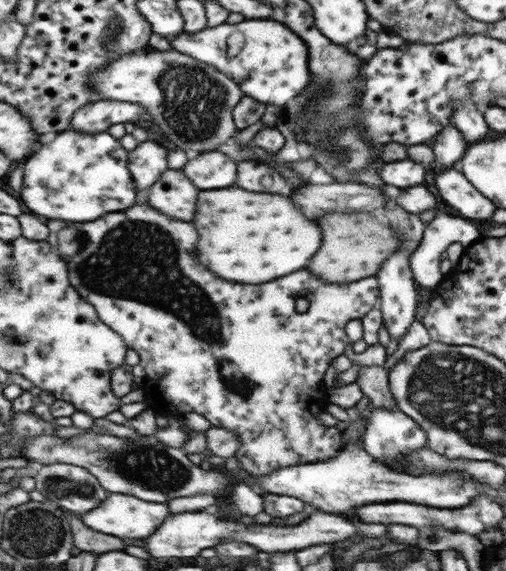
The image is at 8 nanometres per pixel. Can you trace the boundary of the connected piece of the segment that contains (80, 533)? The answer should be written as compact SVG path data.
M62 508L62 511L64 511L65 516L68 516L70 524L72 524L74 544L76 544L75 547L82 552L104 554L105 552L112 552L115 550L128 550L126 539L114 536L113 534L98 532L84 524L82 518L72 511L64 508Z

